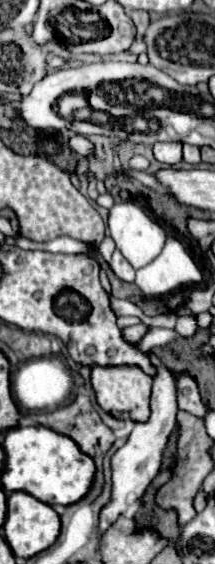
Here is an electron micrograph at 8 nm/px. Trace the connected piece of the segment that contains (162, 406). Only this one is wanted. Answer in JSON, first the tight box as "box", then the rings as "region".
{"box":[99,368,177,532],"region":[[[157,368],[157,376],[153,380],[151,392],[151,416],[145,422],[135,422],[133,432],[127,442],[111,456],[111,496],[109,502],[99,512],[99,530],[105,532],[117,518],[127,510],[127,500],[131,494],[143,496],[151,480],[157,476],[163,460],[163,450],[167,446],[167,438],[175,428],[177,414],[177,386],[175,378],[167,368]]]}

